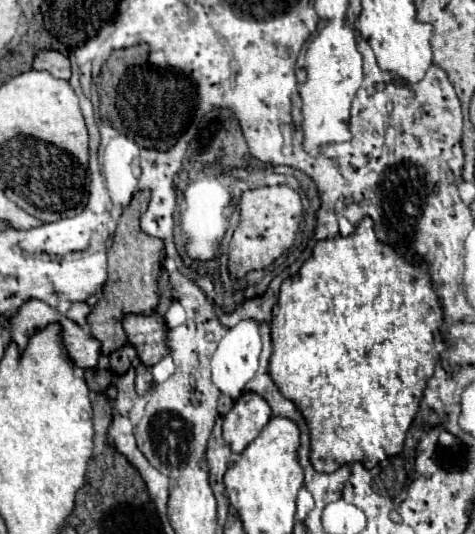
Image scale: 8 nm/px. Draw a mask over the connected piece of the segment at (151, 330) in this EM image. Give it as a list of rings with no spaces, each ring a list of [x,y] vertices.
[[[126,315],[122,319],[128,343],[136,349],[140,361],[146,367],[156,365],[168,355],[166,349],[166,325],[156,315]]]

